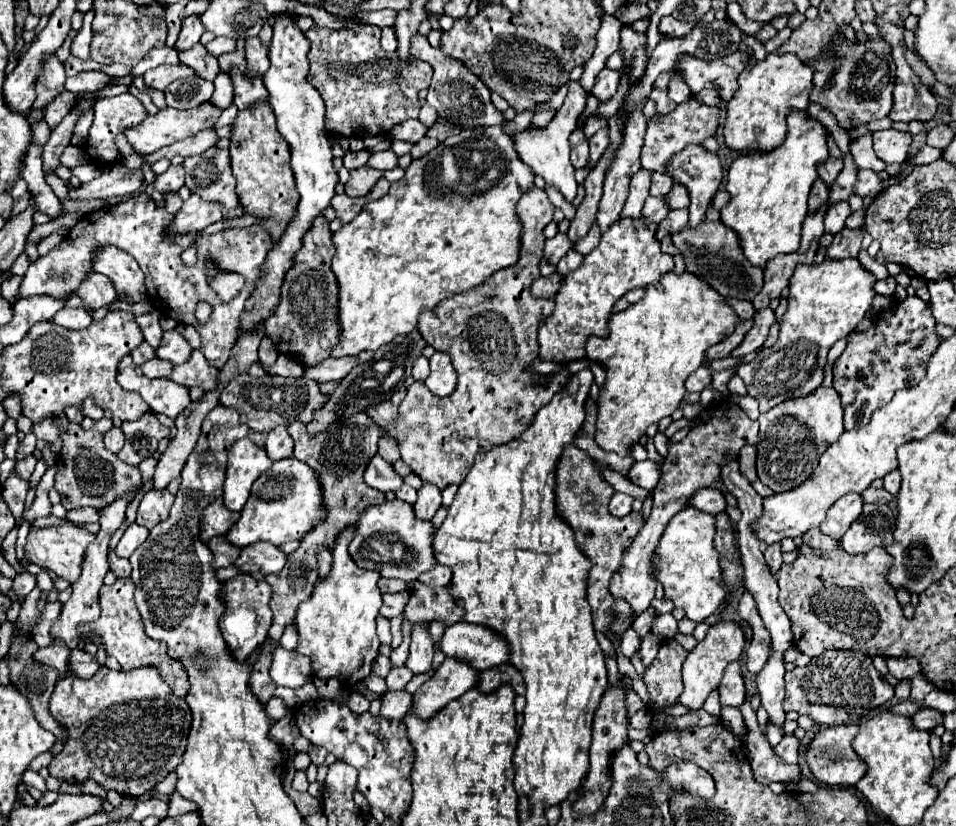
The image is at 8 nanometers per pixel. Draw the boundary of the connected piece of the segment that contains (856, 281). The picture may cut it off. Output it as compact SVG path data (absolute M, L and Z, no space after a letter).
M825 258L821 264L799 264L795 268L795 274L791 276L791 282L789 282L789 308L781 322L779 340L771 348L761 350L753 362L747 362L747 364L743 362L737 366L737 374L747 384L749 396L759 400L761 412L767 412L773 406L777 406L789 398L807 396L815 388L821 386L823 366L827 364L829 348L839 338L845 338L847 334L851 334L857 328L857 324L865 318L865 314L871 308L873 298L875 298L875 290L873 290L875 282L877 282L877 278L869 270L865 270L857 258L843 258L843 260Z

